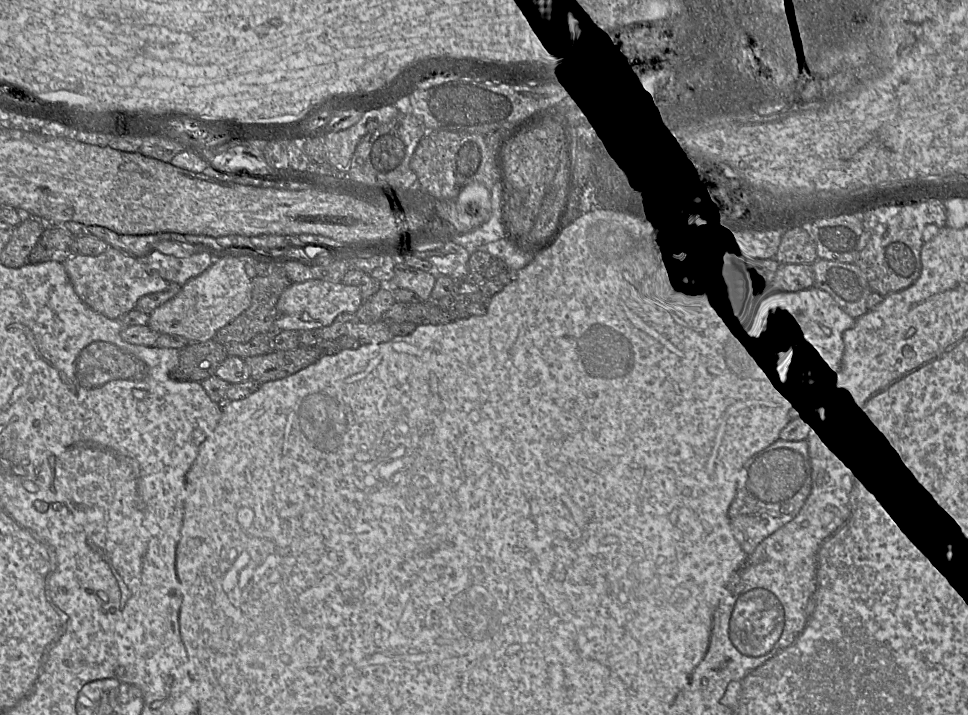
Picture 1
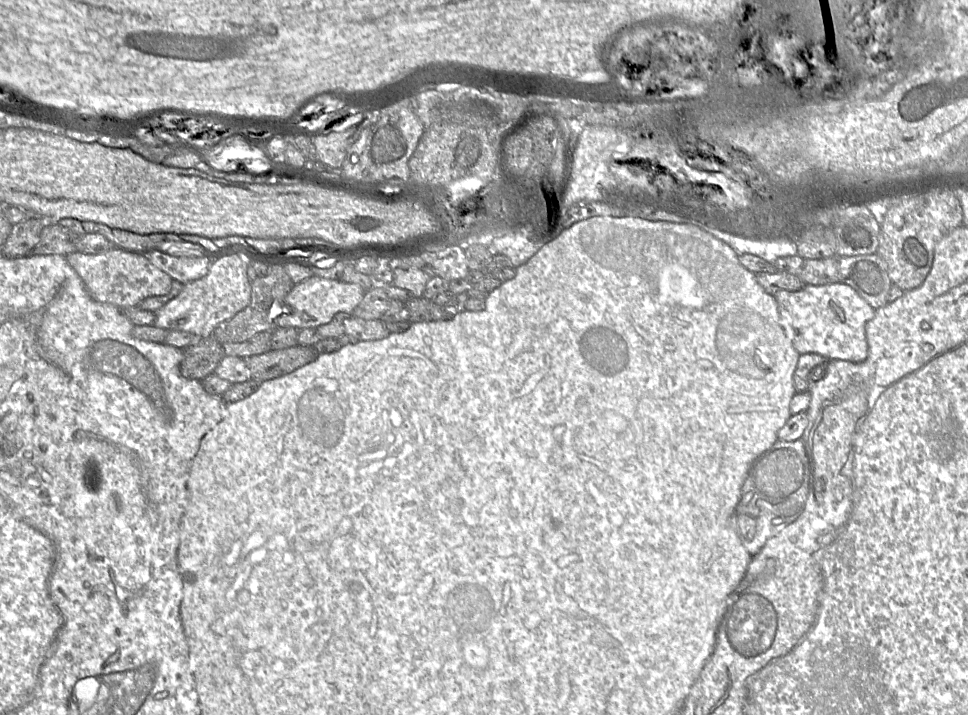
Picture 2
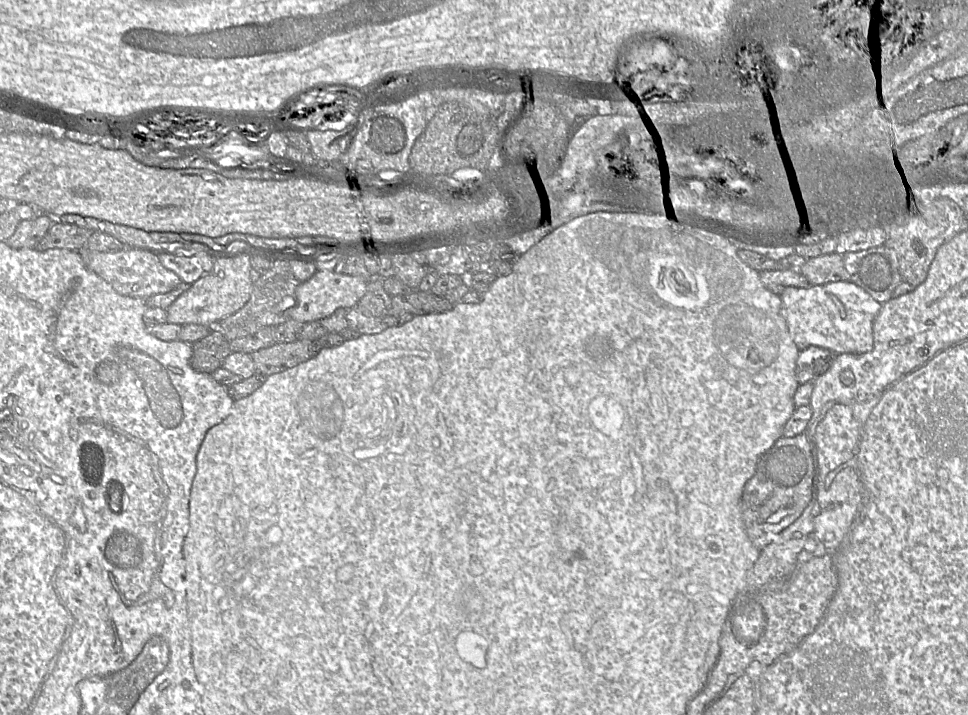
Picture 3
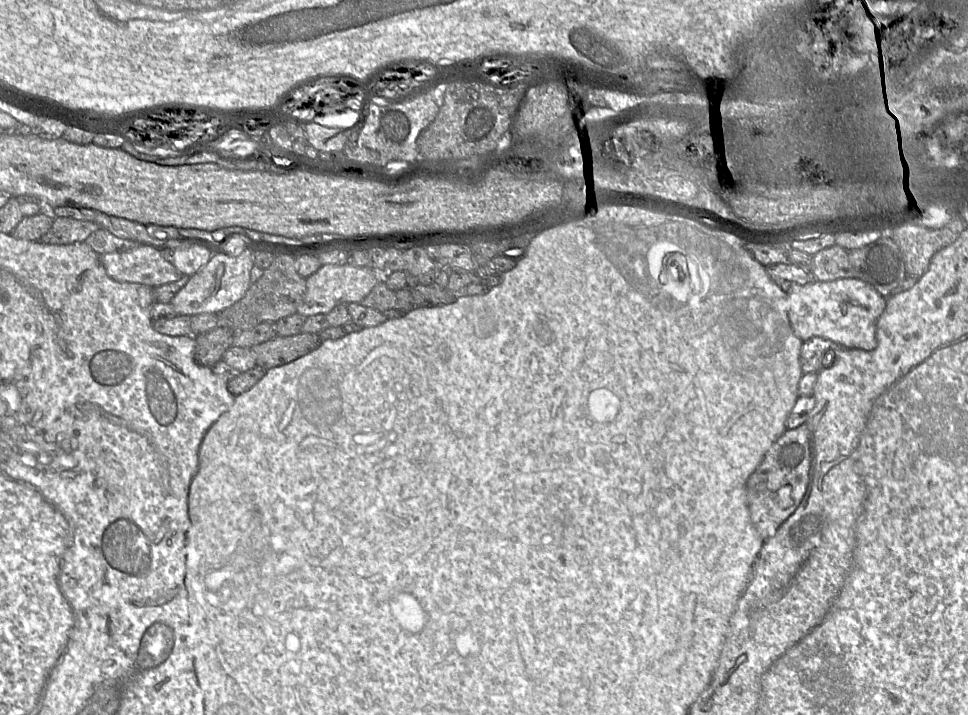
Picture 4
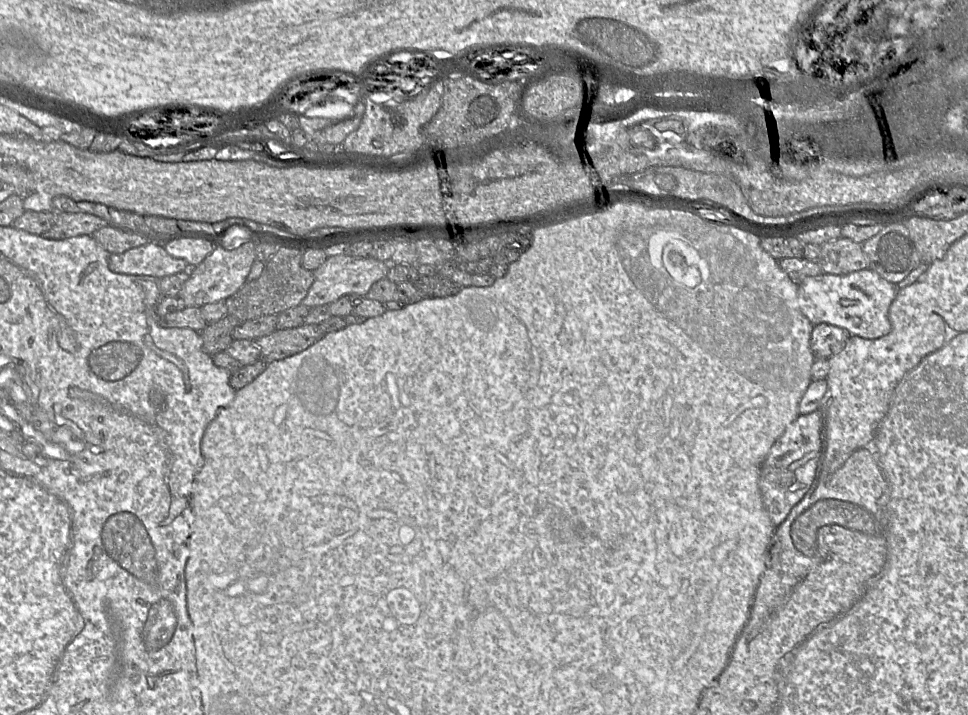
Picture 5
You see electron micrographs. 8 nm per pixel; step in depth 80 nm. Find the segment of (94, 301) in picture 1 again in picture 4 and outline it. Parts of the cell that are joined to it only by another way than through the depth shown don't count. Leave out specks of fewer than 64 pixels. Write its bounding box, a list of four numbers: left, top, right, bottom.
[100,244,183,287]

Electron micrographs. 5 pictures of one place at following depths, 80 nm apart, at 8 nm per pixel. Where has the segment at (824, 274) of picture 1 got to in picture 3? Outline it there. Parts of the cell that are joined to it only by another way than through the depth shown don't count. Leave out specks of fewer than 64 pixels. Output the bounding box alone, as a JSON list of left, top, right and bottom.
[843,245,902,305]

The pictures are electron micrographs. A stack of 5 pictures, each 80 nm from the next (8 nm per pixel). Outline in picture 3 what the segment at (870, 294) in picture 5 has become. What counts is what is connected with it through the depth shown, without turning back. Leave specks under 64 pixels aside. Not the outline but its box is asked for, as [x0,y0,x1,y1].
[776,281,881,354]

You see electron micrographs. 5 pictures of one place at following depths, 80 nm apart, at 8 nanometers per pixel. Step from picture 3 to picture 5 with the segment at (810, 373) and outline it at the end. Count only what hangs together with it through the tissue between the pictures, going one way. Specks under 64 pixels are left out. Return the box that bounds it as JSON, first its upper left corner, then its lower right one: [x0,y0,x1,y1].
[810,323,849,359]

